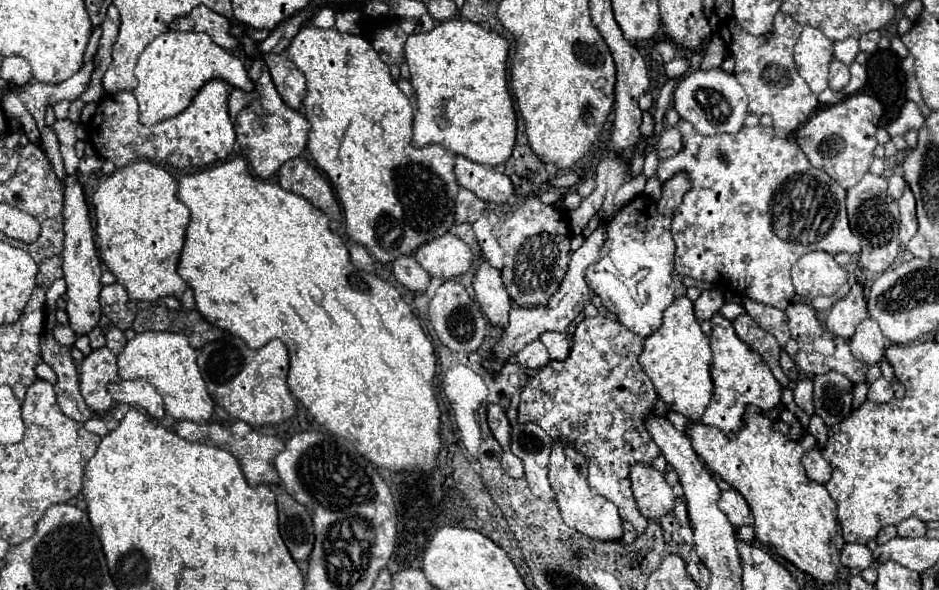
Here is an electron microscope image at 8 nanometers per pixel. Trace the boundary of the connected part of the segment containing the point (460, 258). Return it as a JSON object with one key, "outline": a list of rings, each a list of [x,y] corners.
{"outline":[[[448,232],[430,242],[424,242],[412,256],[432,278],[440,280],[450,280],[464,274],[472,262],[470,248]]]}

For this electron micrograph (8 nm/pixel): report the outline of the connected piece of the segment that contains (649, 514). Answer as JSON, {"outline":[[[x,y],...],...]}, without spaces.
{"outline":[[[638,462],[630,468],[630,484],[638,504],[638,510],[646,518],[660,518],[674,508],[676,496],[664,474],[654,466]]]}

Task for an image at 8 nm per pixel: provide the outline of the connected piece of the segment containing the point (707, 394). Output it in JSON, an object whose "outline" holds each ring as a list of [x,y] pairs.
{"outline":[[[680,296],[664,312],[664,324],[644,340],[644,350],[640,354],[640,366],[652,380],[656,394],[676,412],[698,420],[710,398],[712,398],[712,378],[710,378],[710,340],[702,332],[692,302]]]}

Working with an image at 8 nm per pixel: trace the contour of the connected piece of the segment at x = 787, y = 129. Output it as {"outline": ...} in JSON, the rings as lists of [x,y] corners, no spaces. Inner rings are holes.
{"outline":[[[778,12],[774,18],[774,30],[768,36],[750,36],[740,32],[738,36],[726,38],[728,52],[736,60],[734,76],[742,84],[750,100],[750,112],[756,116],[768,114],[774,120],[774,130],[780,138],[788,138],[800,124],[808,120],[812,110],[818,106],[818,96],[808,88],[808,84],[794,70],[792,50],[802,34],[802,24],[798,24],[788,14]]]}

